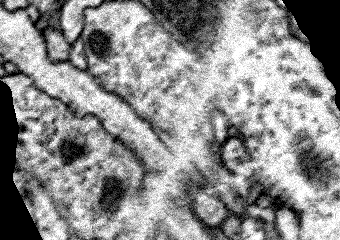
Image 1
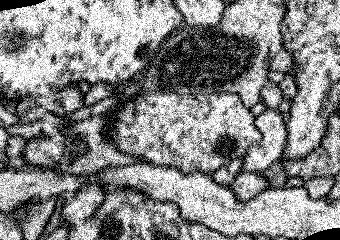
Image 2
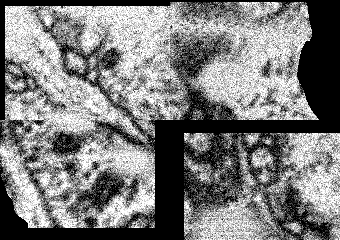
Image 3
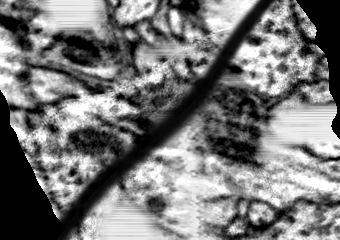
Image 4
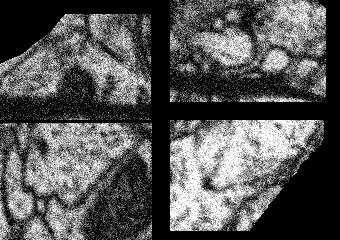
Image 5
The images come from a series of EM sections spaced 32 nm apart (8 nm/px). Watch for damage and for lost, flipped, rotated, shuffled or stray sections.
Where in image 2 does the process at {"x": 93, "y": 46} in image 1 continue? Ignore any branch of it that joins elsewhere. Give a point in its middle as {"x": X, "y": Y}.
{"x": 197, "y": 130}

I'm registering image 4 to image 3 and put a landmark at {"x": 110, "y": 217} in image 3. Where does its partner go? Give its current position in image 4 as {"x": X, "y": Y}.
{"x": 64, "y": 113}

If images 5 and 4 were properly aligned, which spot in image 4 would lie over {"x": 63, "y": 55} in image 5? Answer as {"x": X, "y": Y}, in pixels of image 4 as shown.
{"x": 57, "y": 148}

